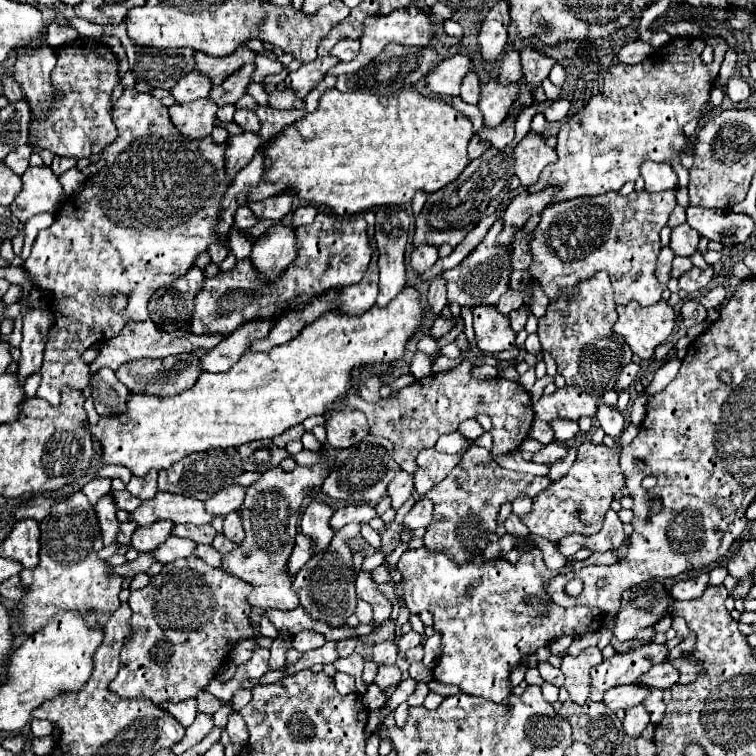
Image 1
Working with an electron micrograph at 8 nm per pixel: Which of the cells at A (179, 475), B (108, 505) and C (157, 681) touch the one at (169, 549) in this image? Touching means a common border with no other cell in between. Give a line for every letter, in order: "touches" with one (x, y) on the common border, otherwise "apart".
A: apart
B: apart
C: touches (179, 558)

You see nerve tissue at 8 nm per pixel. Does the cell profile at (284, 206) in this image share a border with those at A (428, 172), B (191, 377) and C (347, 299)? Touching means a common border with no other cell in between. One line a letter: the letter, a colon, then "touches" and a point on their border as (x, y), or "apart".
A: touches (274, 194)
B: apart
C: apart

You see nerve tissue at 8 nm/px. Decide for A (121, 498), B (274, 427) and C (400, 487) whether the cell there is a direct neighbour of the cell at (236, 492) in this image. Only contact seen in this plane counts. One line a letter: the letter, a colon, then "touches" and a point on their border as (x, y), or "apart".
A: apart
B: apart
C: apart

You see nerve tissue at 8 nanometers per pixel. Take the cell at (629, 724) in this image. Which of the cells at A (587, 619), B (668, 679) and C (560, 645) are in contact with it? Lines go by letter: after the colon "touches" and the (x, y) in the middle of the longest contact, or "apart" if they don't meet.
A: apart
B: apart
C: apart

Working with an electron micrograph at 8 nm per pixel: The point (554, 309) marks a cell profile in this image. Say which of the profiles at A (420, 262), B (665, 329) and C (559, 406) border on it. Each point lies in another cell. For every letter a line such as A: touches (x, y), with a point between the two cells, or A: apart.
A: apart
B: touches (618, 334)
C: touches (583, 389)

